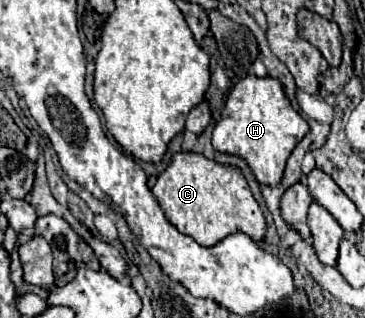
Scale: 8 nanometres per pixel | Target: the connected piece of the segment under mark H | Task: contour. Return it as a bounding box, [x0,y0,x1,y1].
[213,75,307,187]

